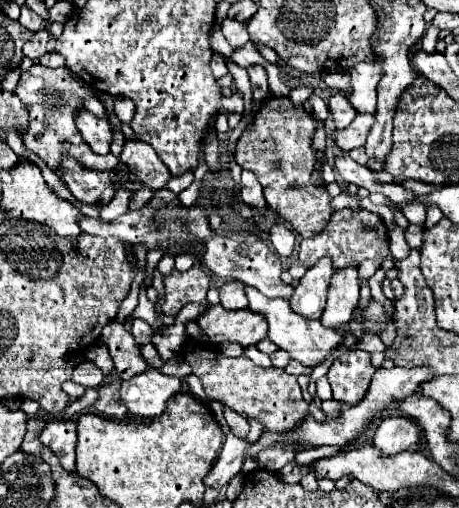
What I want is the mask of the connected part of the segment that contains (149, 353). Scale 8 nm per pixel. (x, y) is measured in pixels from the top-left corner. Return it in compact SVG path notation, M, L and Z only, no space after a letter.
M152 343L140 345L143 357L146 359L149 365L160 368L164 365L164 362L159 358L157 349Z

